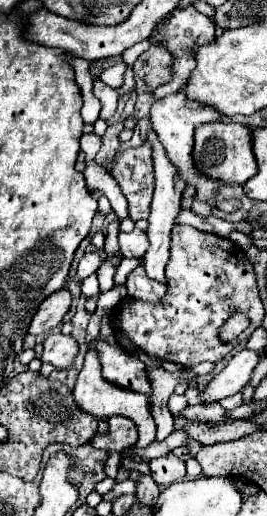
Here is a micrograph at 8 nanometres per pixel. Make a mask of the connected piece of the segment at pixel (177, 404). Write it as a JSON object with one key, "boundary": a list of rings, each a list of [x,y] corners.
{"boundary":[[[173,393],[169,399],[169,410],[172,415],[177,416],[179,415],[182,409],[188,406],[187,399],[184,395],[178,395]]]}

